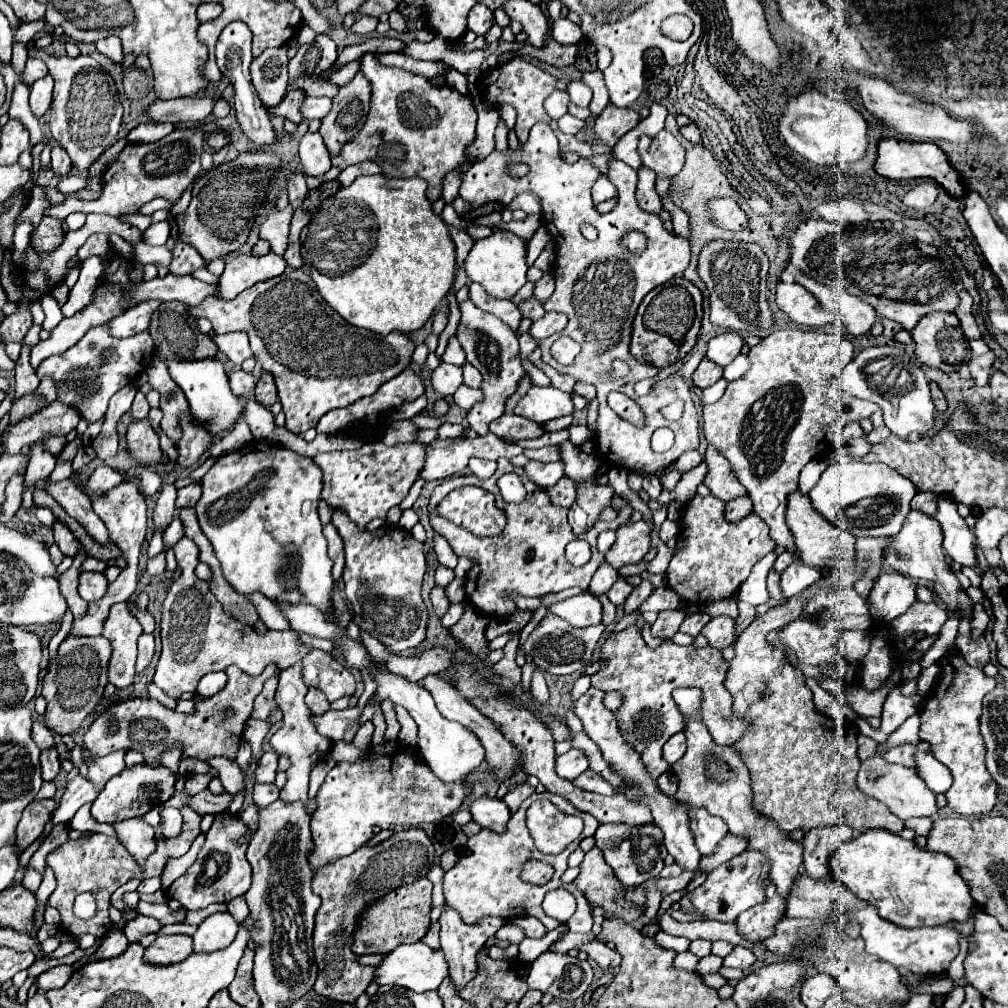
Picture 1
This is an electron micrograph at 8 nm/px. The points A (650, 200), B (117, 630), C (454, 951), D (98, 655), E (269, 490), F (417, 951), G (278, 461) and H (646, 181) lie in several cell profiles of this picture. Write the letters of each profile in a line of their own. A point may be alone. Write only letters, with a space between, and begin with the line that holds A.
A H
B
C
D
E G
F

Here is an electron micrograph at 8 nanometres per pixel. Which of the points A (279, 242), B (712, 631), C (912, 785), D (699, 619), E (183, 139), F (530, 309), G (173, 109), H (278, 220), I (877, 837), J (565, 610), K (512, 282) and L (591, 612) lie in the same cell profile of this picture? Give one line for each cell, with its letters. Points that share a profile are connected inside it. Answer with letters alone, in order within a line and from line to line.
A H
B
C
D
E
F
G
I
J L
K

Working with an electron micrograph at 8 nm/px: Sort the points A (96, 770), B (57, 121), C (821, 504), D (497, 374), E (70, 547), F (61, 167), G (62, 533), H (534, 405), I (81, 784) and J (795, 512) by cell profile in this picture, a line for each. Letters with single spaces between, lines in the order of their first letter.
A
B
C
D
E G
F
H
I
J

